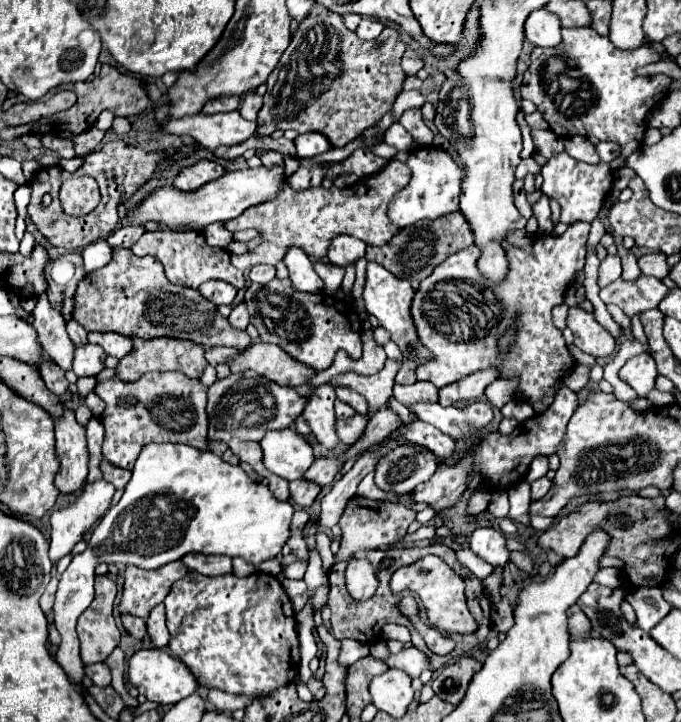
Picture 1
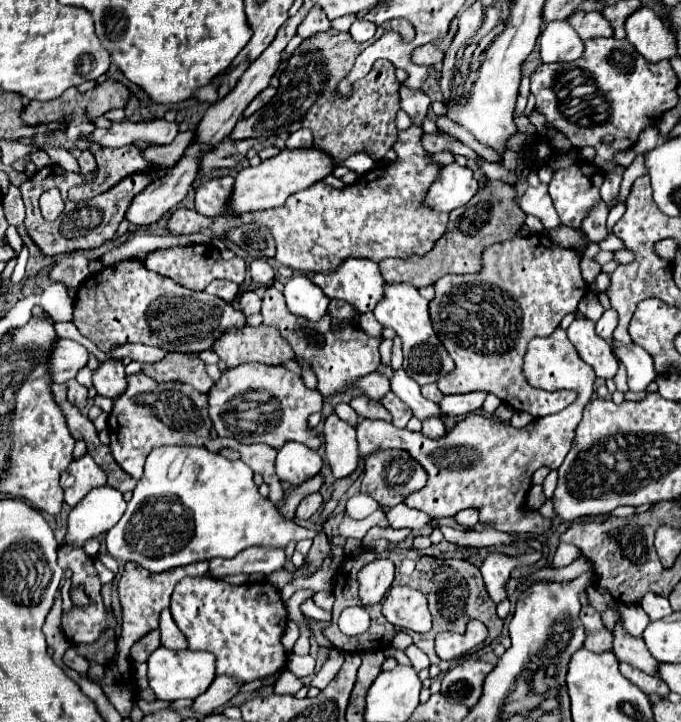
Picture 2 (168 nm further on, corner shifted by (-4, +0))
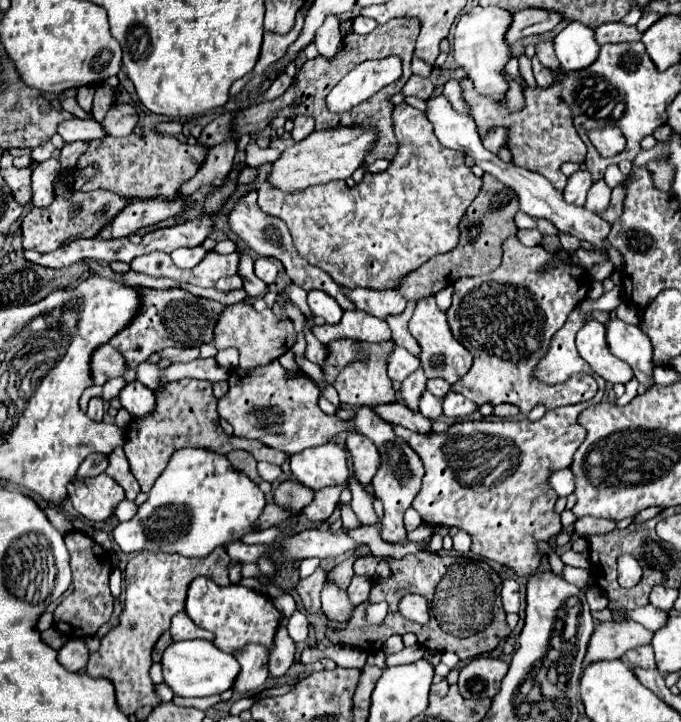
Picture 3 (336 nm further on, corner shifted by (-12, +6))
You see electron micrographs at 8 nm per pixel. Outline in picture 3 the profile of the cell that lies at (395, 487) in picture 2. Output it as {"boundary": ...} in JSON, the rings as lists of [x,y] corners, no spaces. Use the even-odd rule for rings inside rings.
{"boundary":[[[370,407],[358,409],[356,415],[350,421],[344,421],[344,423],[346,423],[346,427],[344,427],[346,433],[356,431],[356,433],[372,439],[374,445],[378,447],[380,455],[382,455],[382,467],[376,473],[374,483],[372,483],[374,495],[384,503],[384,517],[382,517],[382,529],[380,529],[382,539],[390,541],[390,543],[408,543],[406,529],[404,529],[404,523],[402,523],[402,515],[412,505],[416,493],[420,491],[420,481],[424,477],[424,465],[422,465],[420,457],[416,455],[416,451],[408,443],[404,443],[404,439],[400,439],[394,433],[392,425],[386,423],[384,419],[380,419]]]}

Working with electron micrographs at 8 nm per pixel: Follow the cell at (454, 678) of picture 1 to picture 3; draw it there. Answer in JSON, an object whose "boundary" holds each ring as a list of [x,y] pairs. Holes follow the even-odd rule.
{"boundary":[[[476,657],[460,669],[458,687],[466,699],[494,697],[500,689],[504,675],[508,673],[508,663],[490,657]]]}

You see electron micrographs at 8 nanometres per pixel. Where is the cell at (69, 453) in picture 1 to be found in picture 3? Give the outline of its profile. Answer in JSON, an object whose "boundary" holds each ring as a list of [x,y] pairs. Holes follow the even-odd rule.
{"boundary":[[[106,473],[92,479],[74,479],[68,485],[68,497],[74,509],[88,521],[102,523],[114,515],[114,509],[124,501],[124,489]]]}

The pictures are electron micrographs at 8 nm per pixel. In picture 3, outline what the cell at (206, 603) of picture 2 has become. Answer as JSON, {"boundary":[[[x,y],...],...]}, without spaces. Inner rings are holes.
{"boundary":[[[198,577],[190,583],[186,613],[198,627],[212,631],[216,637],[216,647],[226,653],[234,653],[248,643],[262,643],[268,649],[274,647],[274,633],[278,629],[280,613],[264,595],[242,585],[220,587],[208,577]]]}

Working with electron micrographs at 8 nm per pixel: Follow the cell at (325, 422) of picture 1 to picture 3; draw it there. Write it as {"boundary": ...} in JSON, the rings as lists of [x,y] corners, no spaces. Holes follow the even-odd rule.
{"boundary":[[[350,433],[346,439],[346,447],[354,461],[354,473],[362,485],[370,485],[376,471],[380,469],[380,453],[372,441],[364,435]]]}

